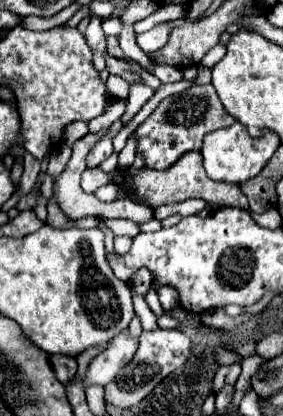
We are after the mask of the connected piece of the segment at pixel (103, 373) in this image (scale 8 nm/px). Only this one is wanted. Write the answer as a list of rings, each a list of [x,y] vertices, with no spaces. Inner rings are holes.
[[[128,329],[118,333],[106,351],[102,351],[100,355],[96,355],[90,365],[88,365],[88,371],[82,379],[82,385],[84,389],[88,387],[94,387],[94,385],[100,385],[100,387],[106,387],[116,375],[120,369],[126,367],[126,363],[132,359],[132,355],[136,353],[138,349],[138,341],[134,341],[130,335],[128,335]]]

